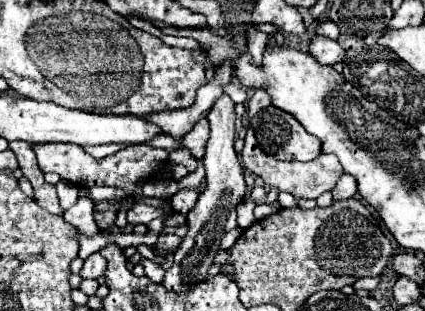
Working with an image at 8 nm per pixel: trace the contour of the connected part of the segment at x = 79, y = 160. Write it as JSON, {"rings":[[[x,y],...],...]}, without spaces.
{"rings":[[[38,143],[32,145],[38,165],[44,173],[58,173],[62,177],[62,181],[74,183],[76,187],[118,187],[124,189],[128,193],[134,193],[138,189],[138,181],[140,179],[148,179],[158,165],[168,161],[168,151],[166,149],[154,149],[148,145],[132,145],[124,151],[118,151],[110,157],[104,159],[94,159],[90,157],[82,147],[72,145],[72,143]]]}

